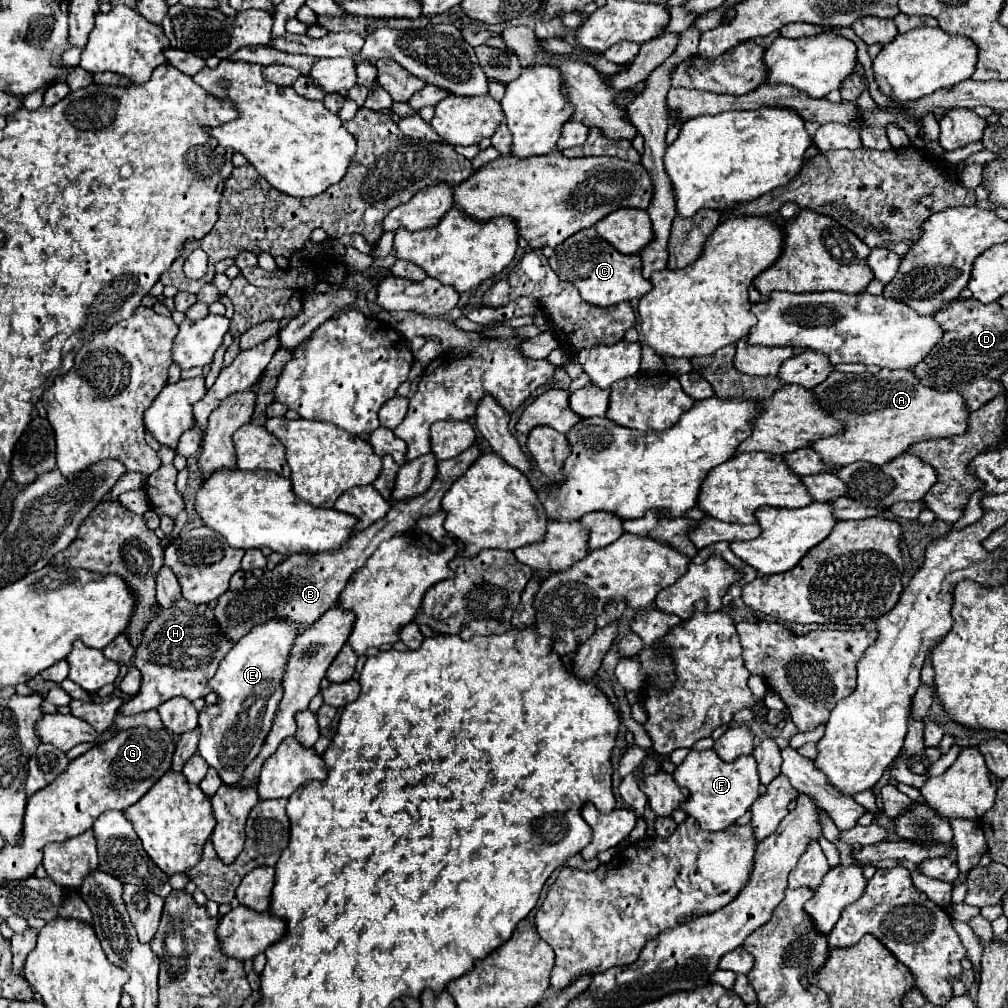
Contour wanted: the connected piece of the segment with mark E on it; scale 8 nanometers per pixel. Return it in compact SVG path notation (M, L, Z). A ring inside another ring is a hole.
M274 620L256 626L232 646L232 650L222 658L214 678L208 682L216 692L218 702L214 706L206 706L198 716L198 724L202 728L198 754L216 768L222 782L228 786L242 778L242 770L258 754L270 730L270 722L282 698L282 664L286 664L296 636L296 624L292 622Z

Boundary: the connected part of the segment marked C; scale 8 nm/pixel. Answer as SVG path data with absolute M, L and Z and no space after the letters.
M594 228L580 230L564 240L556 248L556 254L550 258L550 266L558 274L558 278L572 282L578 288L580 296L594 306L614 306L618 302L638 300L648 290L652 290L652 284L642 278L640 256L618 252L604 238L600 238Z

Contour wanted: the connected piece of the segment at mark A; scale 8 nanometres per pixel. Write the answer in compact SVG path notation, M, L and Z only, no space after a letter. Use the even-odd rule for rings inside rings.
M884 368L878 374L870 374L870 372L862 372L862 374L830 372L830 376L822 384L814 386L812 392L814 392L816 400L820 402L820 406L844 424L842 432L828 436L828 438L822 438L822 440L818 440L810 446L810 448L814 448L816 454L822 456L822 462L826 466L834 466L834 468L836 466L842 468L842 466L852 464L856 460L866 460L870 464L886 464L886 462L890 462L890 458L896 458L898 454L906 452L906 448L912 446L914 442L962 434L962 432L966 432L966 426L968 426L968 412L964 408L960 394L930 390L930 388L922 386L910 370L888 370L888 368Z

